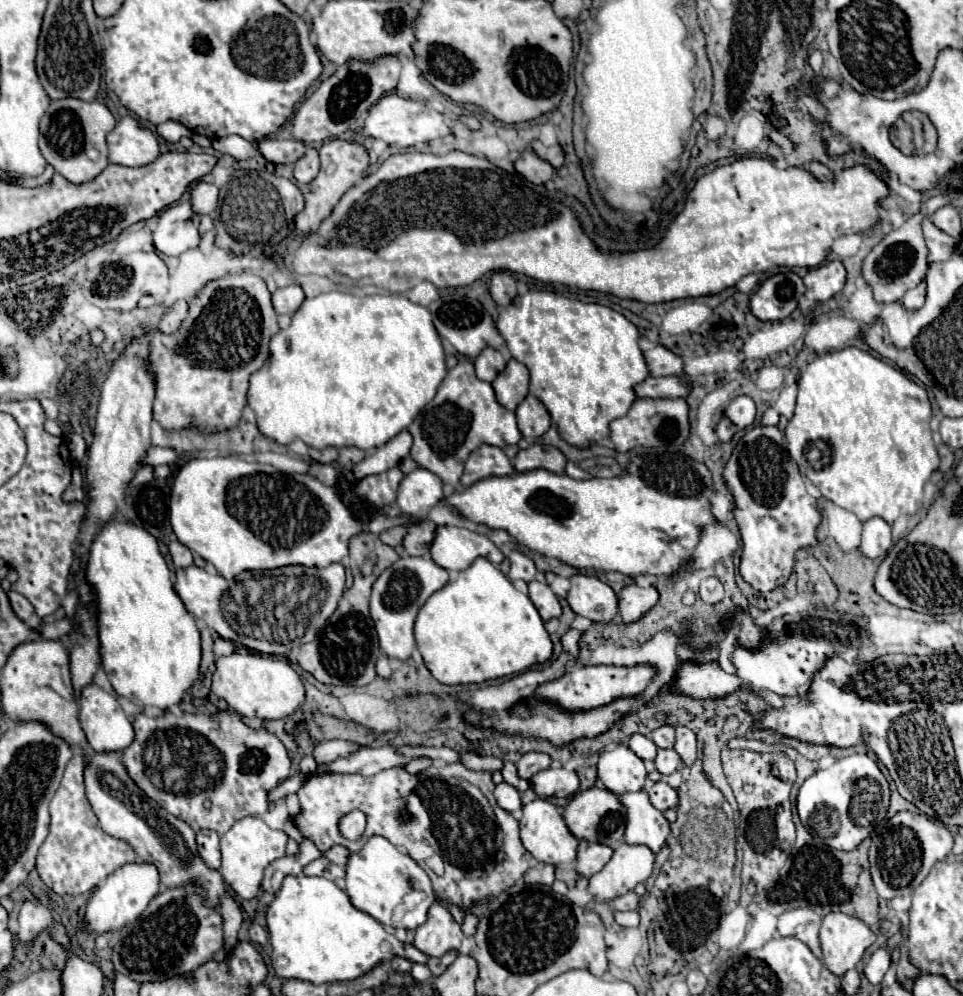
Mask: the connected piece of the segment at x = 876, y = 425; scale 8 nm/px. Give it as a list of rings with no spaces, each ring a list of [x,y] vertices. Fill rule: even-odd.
[[[843,348],[815,358],[801,372],[797,408],[787,424],[785,438],[791,458],[797,462],[799,470],[819,486],[825,498],[853,512],[861,522],[879,516],[893,524],[899,514],[915,514],[919,510],[923,486],[939,468],[939,454],[935,450],[929,420],[931,404],[925,388],[869,352]]]

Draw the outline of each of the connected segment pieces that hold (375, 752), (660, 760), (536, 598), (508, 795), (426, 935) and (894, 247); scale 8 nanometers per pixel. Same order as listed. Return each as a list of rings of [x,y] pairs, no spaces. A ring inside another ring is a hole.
[[[367,746],[367,748],[359,748],[357,752],[353,752],[351,756],[345,758],[337,758],[329,764],[319,764],[317,772],[337,772],[337,774],[363,774],[363,776],[371,776],[377,774],[385,768],[393,768],[393,766],[405,766],[407,758],[399,756],[395,752],[393,746]]]
[[[659,750],[657,758],[655,758],[655,766],[661,774],[671,774],[681,766],[681,758],[677,756],[677,752],[671,750]]]
[[[533,580],[529,582],[529,598],[535,604],[535,608],[539,610],[541,618],[549,620],[549,618],[559,618],[561,616],[561,606],[557,596],[553,594],[553,590],[549,588],[549,584],[545,584],[543,580]]]
[[[501,782],[497,784],[495,788],[495,798],[497,798],[497,804],[507,810],[507,812],[515,812],[521,808],[521,796],[517,792],[515,786],[507,784],[507,782]]]
[[[435,902],[429,908],[429,918],[423,926],[417,928],[413,946],[427,956],[443,956],[449,950],[459,950],[463,932],[453,920],[449,910]]]
[[[923,214],[911,216],[901,228],[889,232],[863,260],[863,280],[871,286],[877,302],[897,302],[925,278],[927,248],[921,234],[921,222],[915,222],[915,218],[923,218]]]

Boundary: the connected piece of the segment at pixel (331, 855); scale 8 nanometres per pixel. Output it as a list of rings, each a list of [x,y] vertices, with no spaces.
[[[333,846],[329,852],[325,852],[325,856],[327,856],[331,862],[335,862],[337,866],[345,868],[345,866],[347,866],[347,860],[349,860],[349,856],[351,856],[351,852],[349,852],[345,846]]]

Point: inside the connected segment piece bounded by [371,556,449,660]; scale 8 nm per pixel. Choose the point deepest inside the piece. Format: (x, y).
(399, 592)

